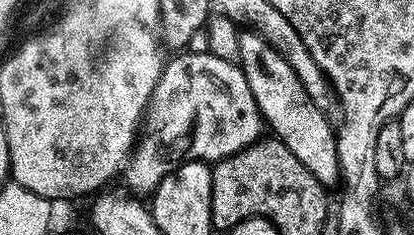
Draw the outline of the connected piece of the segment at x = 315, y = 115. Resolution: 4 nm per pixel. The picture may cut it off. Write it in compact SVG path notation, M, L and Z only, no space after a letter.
M243 31L238 37L238 58L244 78L248 82L248 90L252 90L252 98L256 98L256 106L260 110L265 127L270 128L275 137L296 154L296 158L324 186L338 184L342 179L340 158L338 157L338 137L331 117L325 116L308 98L300 78L292 71L292 66L280 58L274 47L258 32Z

